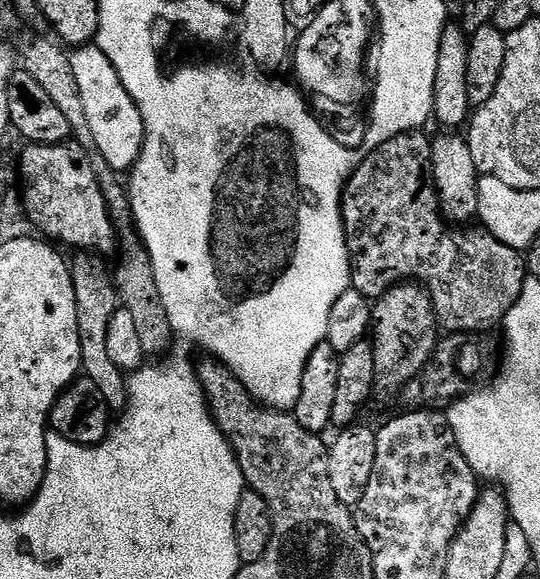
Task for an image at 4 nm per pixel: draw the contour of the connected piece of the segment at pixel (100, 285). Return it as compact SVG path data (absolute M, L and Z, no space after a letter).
M88 252L76 254L75 260L71 261L72 283L75 288L75 304L78 308L78 334L81 371L85 377L94 381L101 389L111 411L123 411L128 402L128 387L126 376L114 360L107 355L107 329L114 312L120 308L119 298L116 295L111 277L104 276L103 259Z

